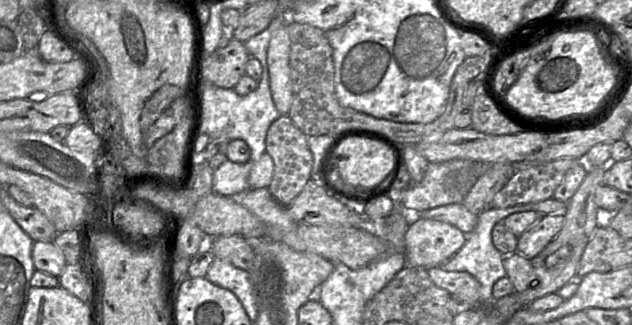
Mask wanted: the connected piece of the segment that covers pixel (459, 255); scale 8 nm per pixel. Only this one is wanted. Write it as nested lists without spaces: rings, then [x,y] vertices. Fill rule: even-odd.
[[[534,203],[517,205],[504,209],[488,208],[478,215],[477,225],[475,229],[467,235],[466,243],[463,247],[449,260],[441,266],[447,271],[465,271],[474,276],[480,283],[480,301],[481,303],[489,303],[493,300],[492,291],[496,281],[507,275],[504,268],[504,256],[494,246],[492,241],[492,230],[494,226],[503,222],[503,220],[514,213],[520,213],[533,210]]]

